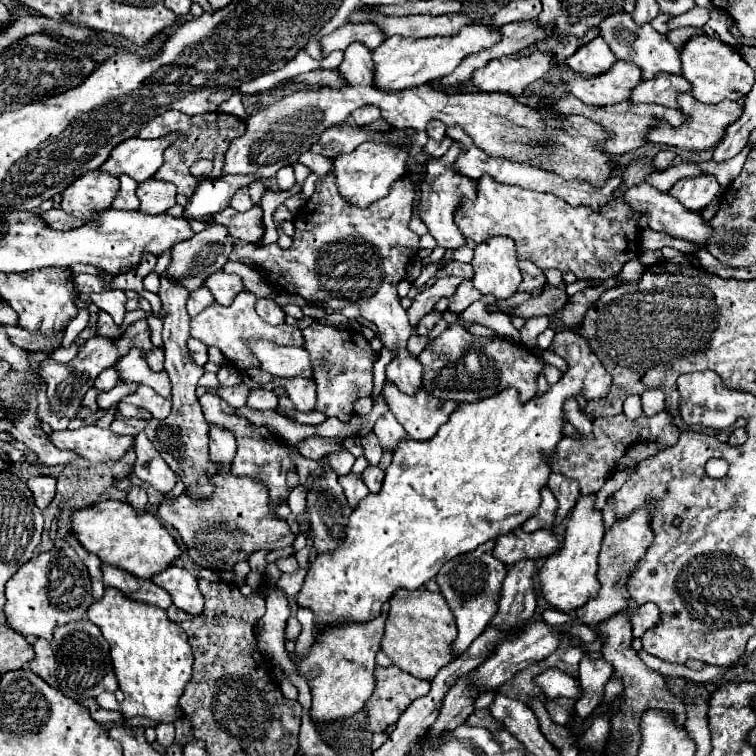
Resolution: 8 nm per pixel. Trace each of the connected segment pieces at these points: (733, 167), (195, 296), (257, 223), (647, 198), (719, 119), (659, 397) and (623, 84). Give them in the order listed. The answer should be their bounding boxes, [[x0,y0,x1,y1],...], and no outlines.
[[696,147,750,187],[188,285,214,317],[214,205,266,243],[622,183,710,245],[648,93,742,151],[640,389,664,417],[560,61,642,107]]

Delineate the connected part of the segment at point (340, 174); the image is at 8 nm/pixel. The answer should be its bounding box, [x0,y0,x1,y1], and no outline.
[334,129,414,207]

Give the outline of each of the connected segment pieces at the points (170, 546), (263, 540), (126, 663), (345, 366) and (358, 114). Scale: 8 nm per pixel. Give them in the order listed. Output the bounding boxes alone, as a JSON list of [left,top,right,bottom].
[[72,501,180,579],[158,471,296,571],[88,587,192,723],[302,323,378,423],[352,107,380,125]]

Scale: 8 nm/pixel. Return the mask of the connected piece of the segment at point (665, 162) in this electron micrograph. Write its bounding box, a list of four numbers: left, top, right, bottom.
[654,151,674,171]

